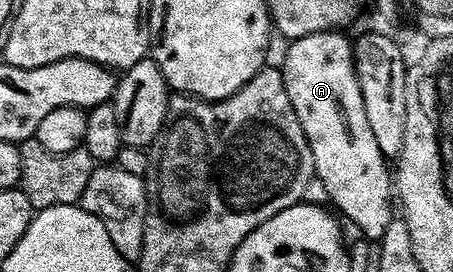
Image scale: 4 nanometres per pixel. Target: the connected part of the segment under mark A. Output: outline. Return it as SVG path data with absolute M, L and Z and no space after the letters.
M333 30L291 41L287 45L288 53L284 56L282 71L286 94L290 94L290 106L294 106L298 122L302 122L302 130L314 158L315 179L326 186L331 207L345 221L348 219L365 236L361 236L365 241L379 242L382 234L386 234L386 226L390 226L394 218L394 180L390 175L389 161L382 150L378 150L378 141L374 139L370 125L366 123L366 106L362 102L362 90L356 77L356 62L352 57L353 41L347 40L344 35L343 31Z

